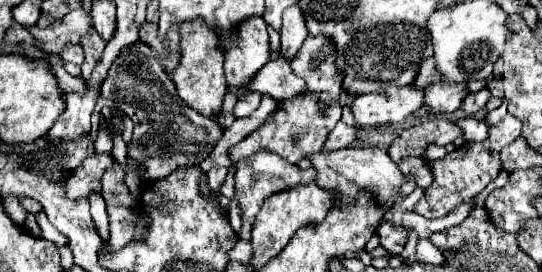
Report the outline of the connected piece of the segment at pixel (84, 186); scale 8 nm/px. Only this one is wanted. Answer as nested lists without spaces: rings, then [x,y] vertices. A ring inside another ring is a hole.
[[[108,153],[94,154],[86,158],[76,170],[68,174],[64,184],[72,184],[72,188],[68,188],[66,198],[80,200],[80,198],[88,198],[92,192],[102,192],[100,179],[113,161],[113,157]]]

